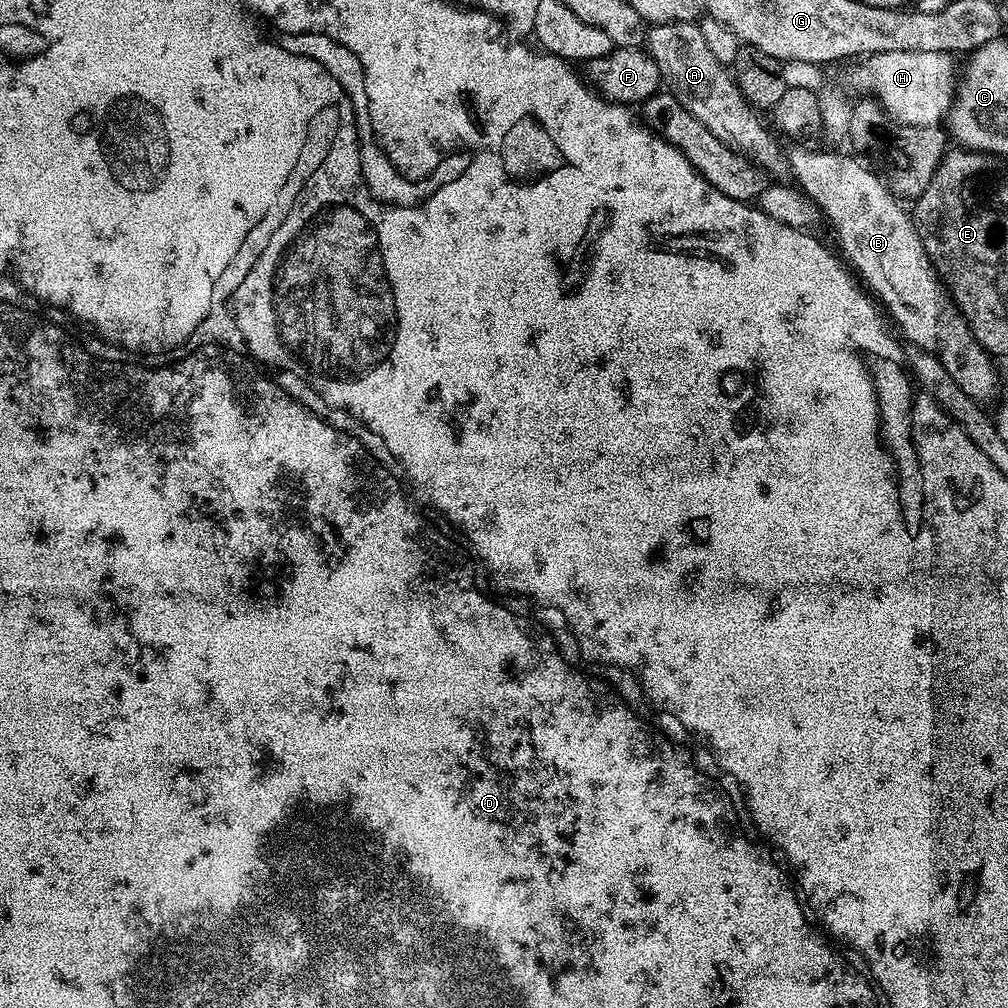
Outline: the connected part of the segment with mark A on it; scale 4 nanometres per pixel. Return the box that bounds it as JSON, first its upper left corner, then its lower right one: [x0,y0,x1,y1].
[646,22,790,178]

